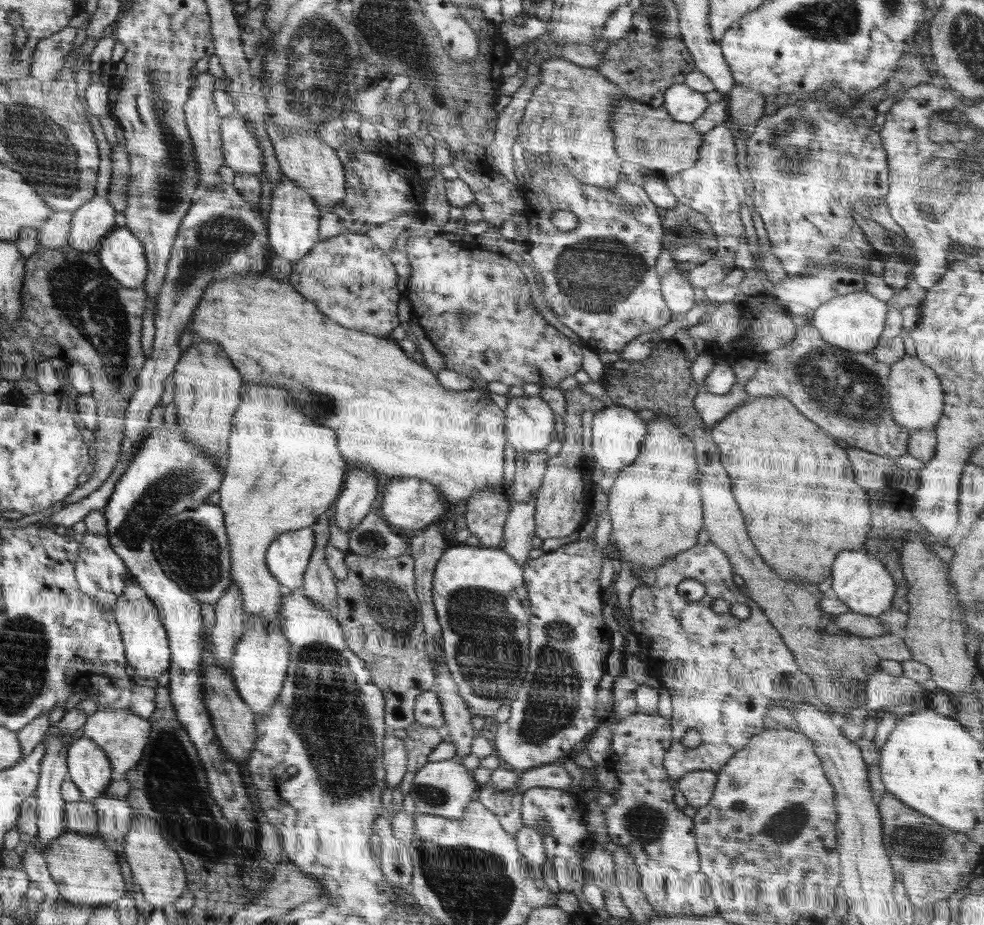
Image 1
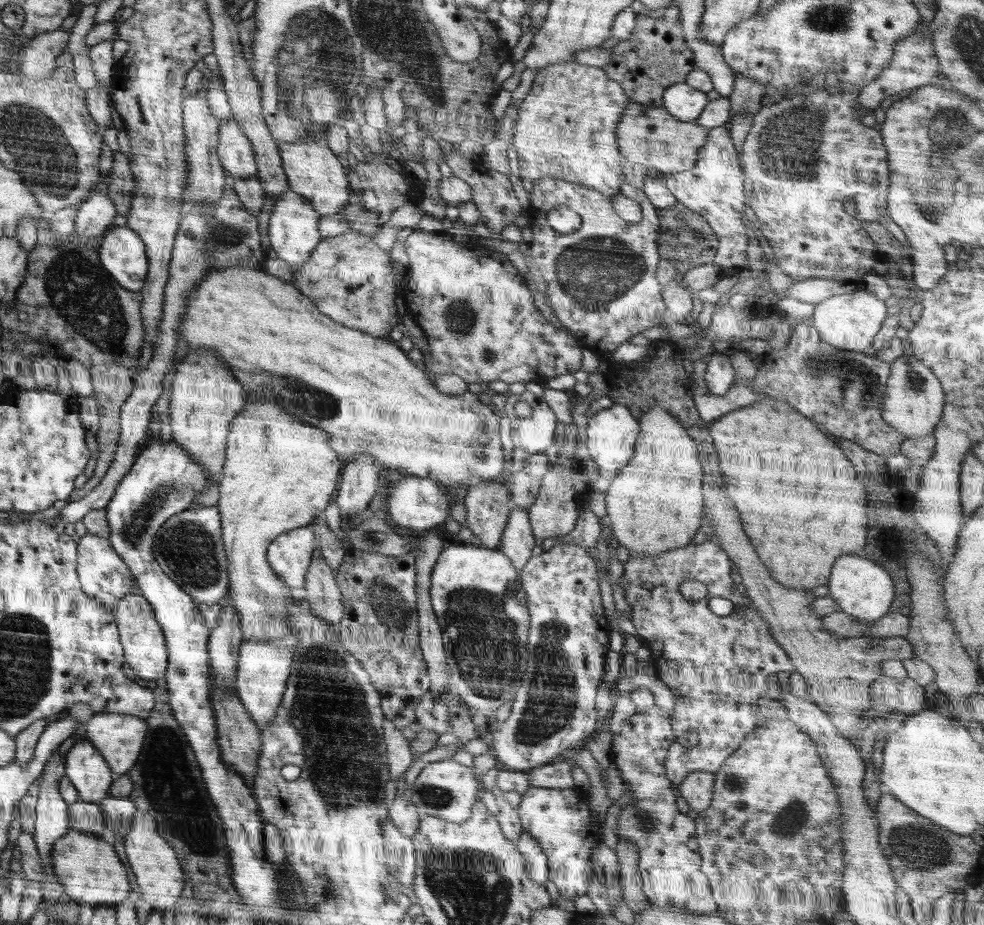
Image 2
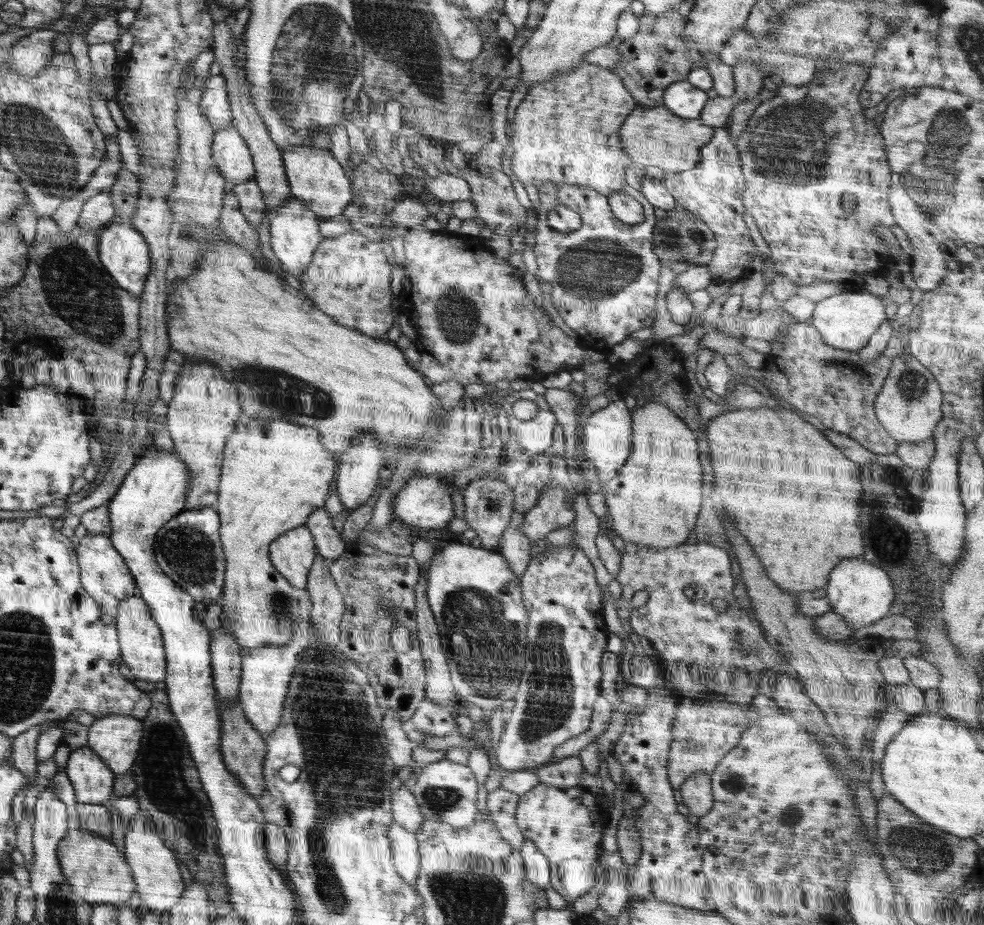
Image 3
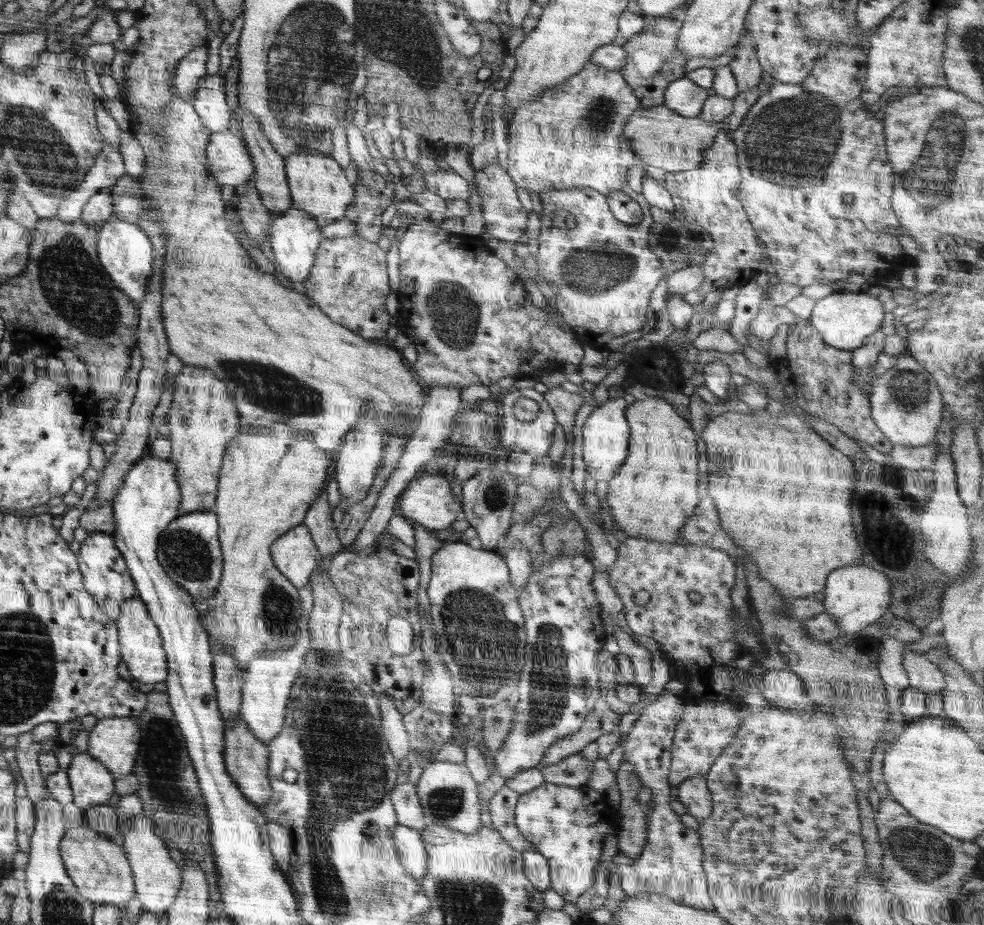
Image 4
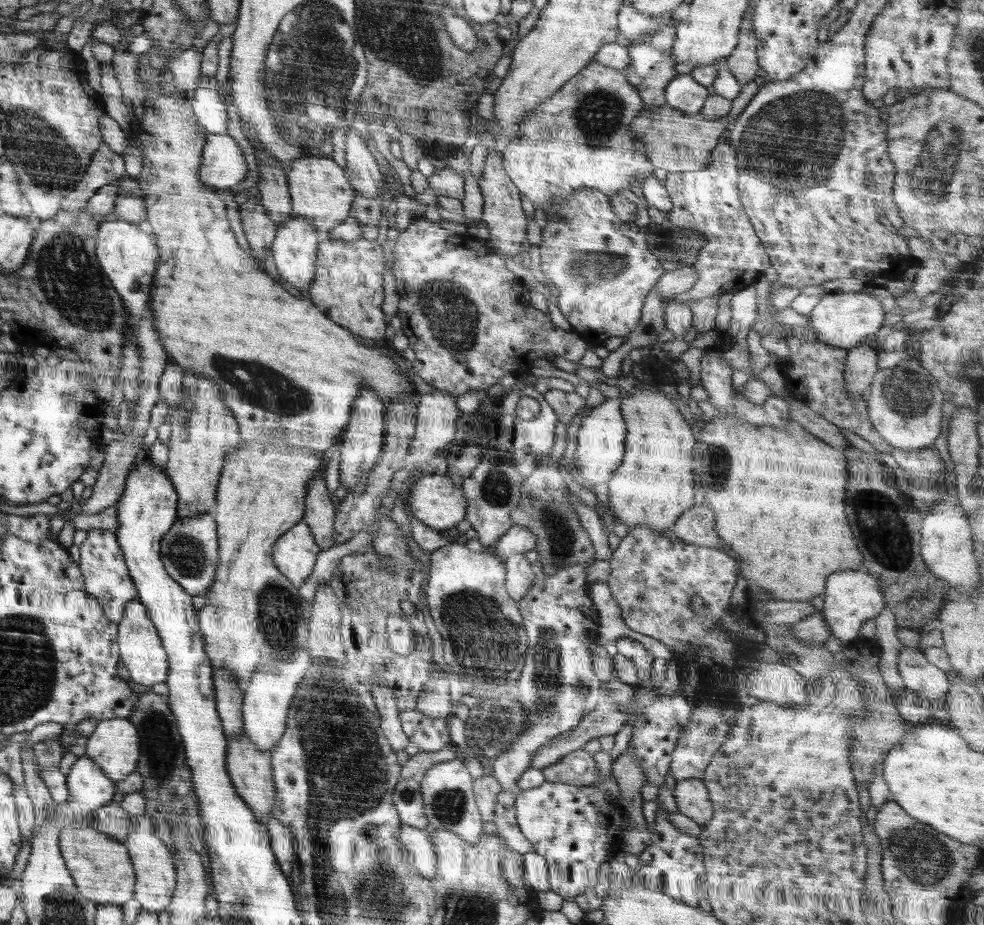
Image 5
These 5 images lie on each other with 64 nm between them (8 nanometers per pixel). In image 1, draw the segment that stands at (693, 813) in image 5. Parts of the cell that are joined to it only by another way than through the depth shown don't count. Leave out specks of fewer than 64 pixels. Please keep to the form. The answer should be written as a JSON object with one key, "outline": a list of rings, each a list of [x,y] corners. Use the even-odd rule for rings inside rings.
{"outline":[[[712,770],[693,771],[678,780],[678,788],[686,797],[687,804],[702,808],[712,798],[717,774]]]}

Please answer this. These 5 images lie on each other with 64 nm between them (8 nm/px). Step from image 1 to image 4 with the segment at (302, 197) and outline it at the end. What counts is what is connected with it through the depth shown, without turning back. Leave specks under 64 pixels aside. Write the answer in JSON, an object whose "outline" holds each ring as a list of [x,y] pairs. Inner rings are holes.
{"outline":[[[292,206],[272,219],[270,242],[274,260],[280,266],[280,272],[290,281],[303,283],[303,280],[306,280],[310,274],[317,248],[323,239],[320,226],[308,212]]]}

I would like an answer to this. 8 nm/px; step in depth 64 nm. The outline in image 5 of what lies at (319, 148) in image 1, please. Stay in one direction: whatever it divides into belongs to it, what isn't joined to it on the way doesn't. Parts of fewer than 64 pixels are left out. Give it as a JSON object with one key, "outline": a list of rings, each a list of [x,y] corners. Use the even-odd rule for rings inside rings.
{"outline":[[[305,154],[292,160],[286,173],[293,214],[308,221],[322,237],[349,217],[356,192],[348,182],[345,168],[338,163],[330,158],[312,158]]]}

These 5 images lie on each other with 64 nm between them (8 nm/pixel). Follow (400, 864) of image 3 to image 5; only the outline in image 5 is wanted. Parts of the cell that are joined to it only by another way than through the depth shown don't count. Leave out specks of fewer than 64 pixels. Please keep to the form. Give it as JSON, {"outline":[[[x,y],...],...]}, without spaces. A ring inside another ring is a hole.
{"outline":[[[400,825],[398,840],[405,846],[415,869],[426,879],[436,874],[436,853],[430,842],[430,830]]]}

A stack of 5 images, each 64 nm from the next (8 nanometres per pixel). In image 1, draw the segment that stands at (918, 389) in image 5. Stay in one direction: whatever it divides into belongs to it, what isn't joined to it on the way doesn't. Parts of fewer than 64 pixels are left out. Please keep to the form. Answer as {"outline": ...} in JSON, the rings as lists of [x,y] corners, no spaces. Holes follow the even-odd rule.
{"outline":[[[905,354],[898,362],[891,364],[888,392],[893,419],[910,432],[932,430],[942,416],[944,391],[940,379],[916,355]]]}

